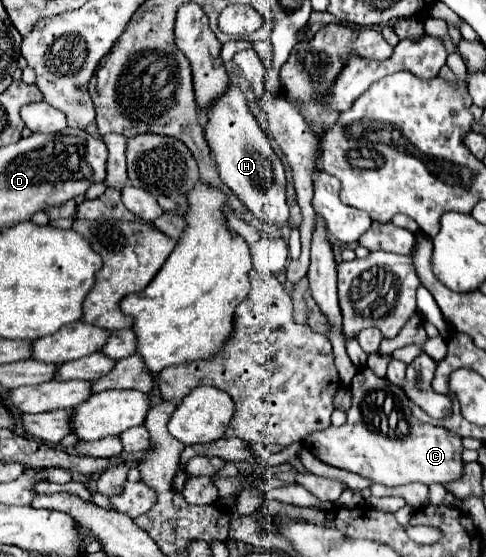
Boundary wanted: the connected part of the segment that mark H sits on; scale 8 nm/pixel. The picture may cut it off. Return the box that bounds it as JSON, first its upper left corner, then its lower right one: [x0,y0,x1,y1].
[205,82,289,226]

